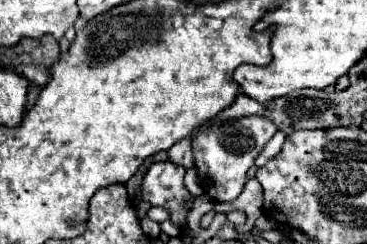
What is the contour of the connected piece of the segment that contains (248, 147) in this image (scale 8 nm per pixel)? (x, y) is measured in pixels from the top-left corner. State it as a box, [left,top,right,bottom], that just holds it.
[193,115,277,203]

